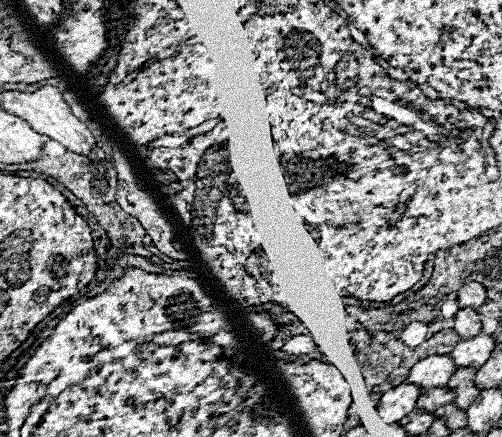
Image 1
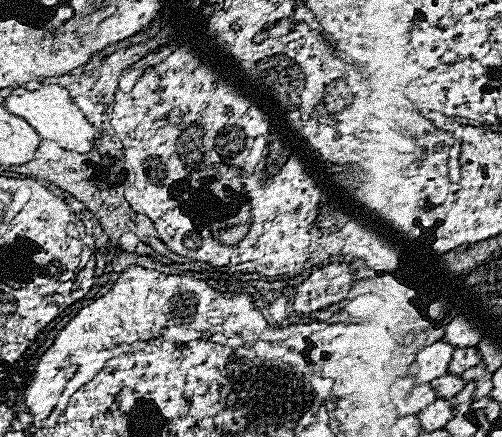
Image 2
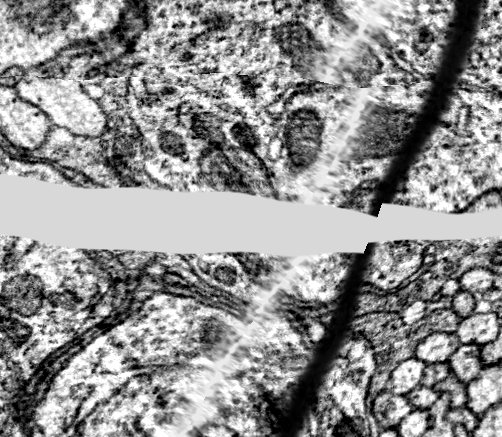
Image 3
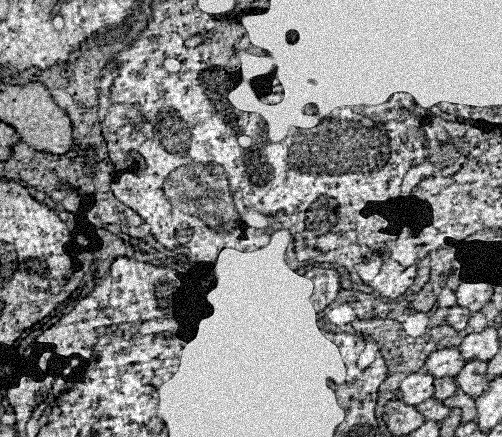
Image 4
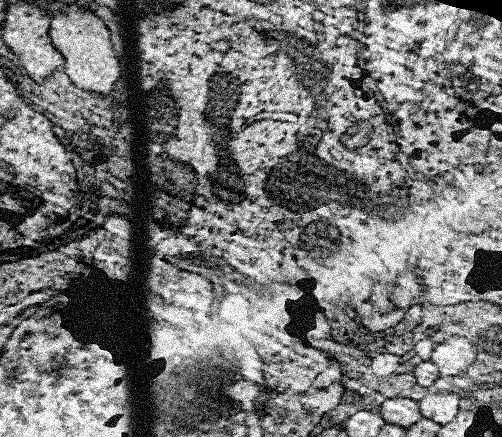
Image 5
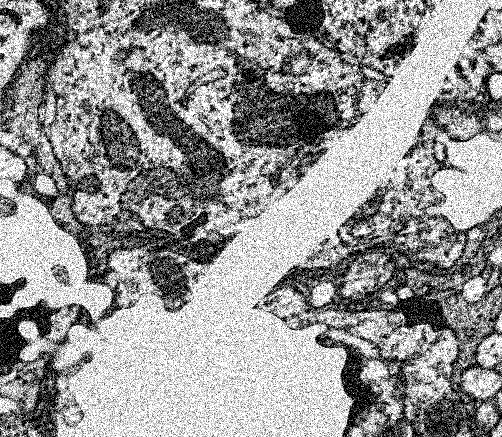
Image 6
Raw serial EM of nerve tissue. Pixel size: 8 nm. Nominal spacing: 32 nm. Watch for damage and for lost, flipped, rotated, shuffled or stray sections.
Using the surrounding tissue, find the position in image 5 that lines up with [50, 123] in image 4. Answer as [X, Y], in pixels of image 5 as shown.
[101, 68]

